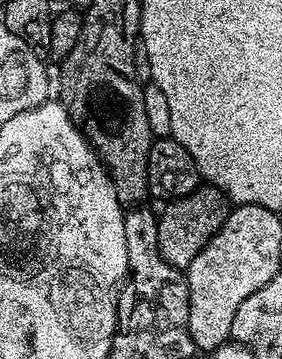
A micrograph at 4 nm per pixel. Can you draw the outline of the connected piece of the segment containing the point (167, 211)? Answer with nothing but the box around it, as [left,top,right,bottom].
[158,185,230,269]

